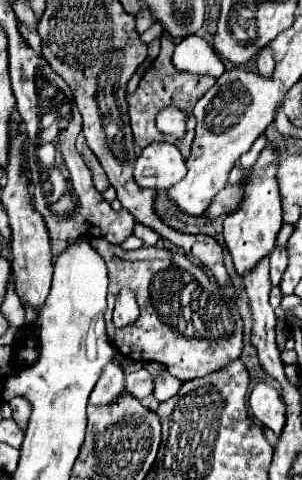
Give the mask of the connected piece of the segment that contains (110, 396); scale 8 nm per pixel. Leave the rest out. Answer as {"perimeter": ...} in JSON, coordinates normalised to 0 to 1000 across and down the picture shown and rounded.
{"perimeter":[[[351,758],[338,771],[338,783],[325,788],[305,821],[298,821],[298,842],[358,842],[371,838],[397,817],[411,813],[404,796],[391,796],[391,758]]]}

